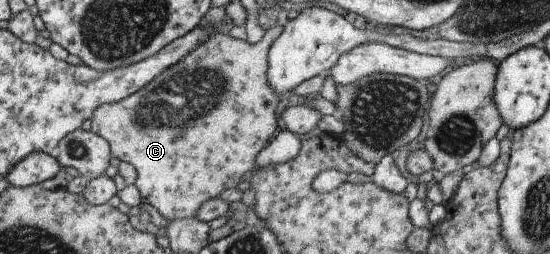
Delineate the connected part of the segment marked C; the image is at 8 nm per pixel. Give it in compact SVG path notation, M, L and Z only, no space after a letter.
M277 25L270 27L265 30L264 35L255 44L245 43L228 36L225 28L222 31L215 29L215 33L208 40L200 44L198 48L194 48L178 64L171 65L170 68L166 68L162 73L159 73L154 80L149 81L141 90L135 91L116 103L99 105L89 117L89 130L100 136L109 145L111 155L120 161L124 161L124 163L130 163L134 167L137 176L133 184L139 191L141 201L156 208L157 212L168 222L182 218L194 218L203 201L218 198L222 192L229 192L242 181L242 177L246 177L246 174L249 175L250 171L254 169L255 155L269 142L270 135L276 129L275 116L277 110L279 110L279 97L267 80L267 53L273 41L280 35L282 28L282 26Z

